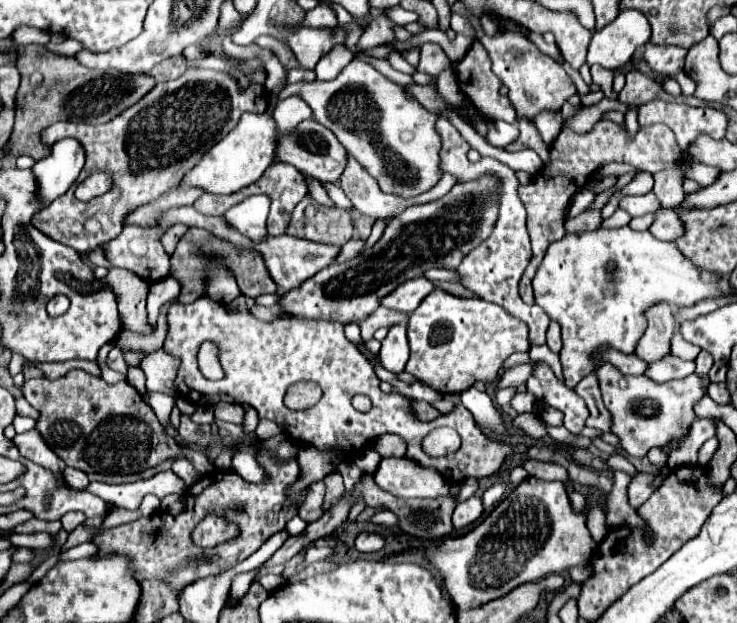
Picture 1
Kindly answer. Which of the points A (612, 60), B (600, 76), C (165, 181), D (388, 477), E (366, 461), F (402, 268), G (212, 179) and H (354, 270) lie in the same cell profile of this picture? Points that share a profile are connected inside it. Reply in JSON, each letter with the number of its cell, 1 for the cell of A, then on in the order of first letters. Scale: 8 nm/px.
{"A":1,"B":2,"C":3,"D":4,"E":5,"F":6,"G":7,"H":6}

